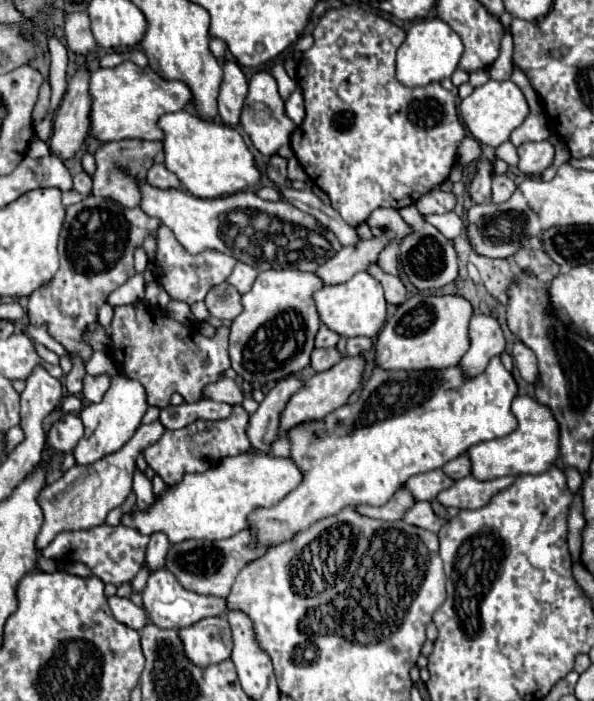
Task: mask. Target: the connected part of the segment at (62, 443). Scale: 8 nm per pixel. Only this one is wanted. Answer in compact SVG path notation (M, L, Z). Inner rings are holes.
M64 414L52 425L47 434L48 450L50 454L72 452L82 436L84 436L82 420L76 414Z

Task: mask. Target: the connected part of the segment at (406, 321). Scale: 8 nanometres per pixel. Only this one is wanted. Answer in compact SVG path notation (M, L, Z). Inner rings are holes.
M428 292L414 294L398 306L396 314L386 320L378 334L376 364L386 370L440 370L458 364L470 344L468 324L472 314L472 304L464 296L436 296Z

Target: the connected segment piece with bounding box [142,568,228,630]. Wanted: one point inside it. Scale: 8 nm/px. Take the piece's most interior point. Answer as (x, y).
(169, 604)

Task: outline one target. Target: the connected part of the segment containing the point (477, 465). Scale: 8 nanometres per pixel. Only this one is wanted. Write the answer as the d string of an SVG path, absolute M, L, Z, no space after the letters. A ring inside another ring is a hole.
M516 396L512 402L512 414L518 418L518 428L512 434L480 442L466 452L472 460L472 476L478 480L492 480L510 474L540 474L546 472L560 456L560 428L556 428L556 418L548 406L530 396Z

